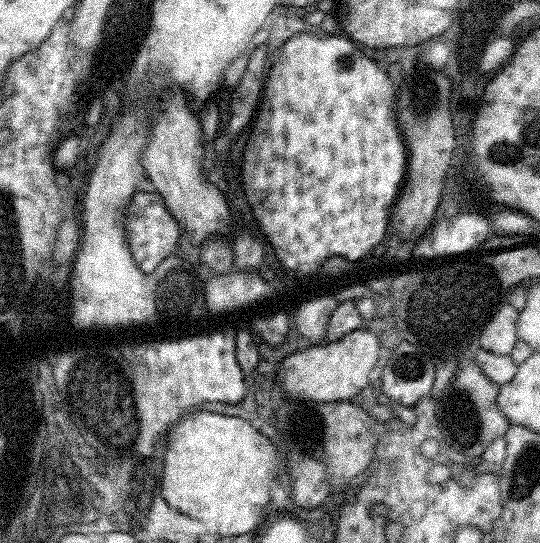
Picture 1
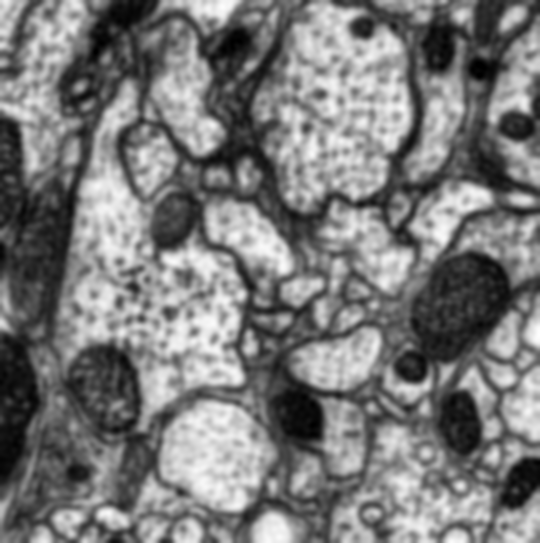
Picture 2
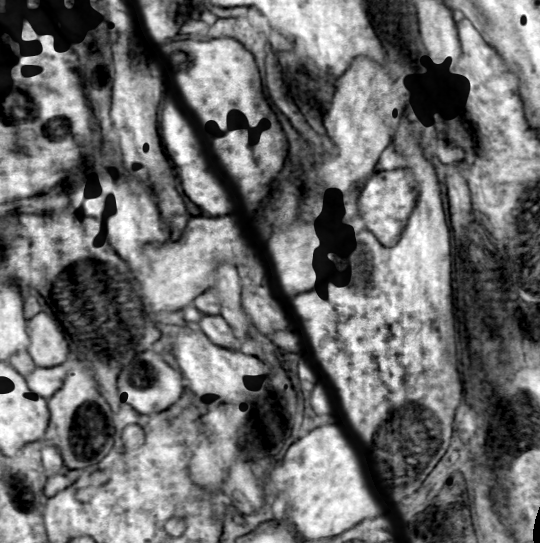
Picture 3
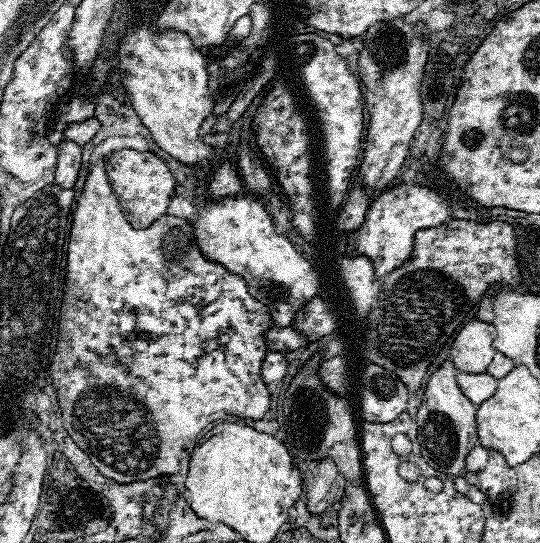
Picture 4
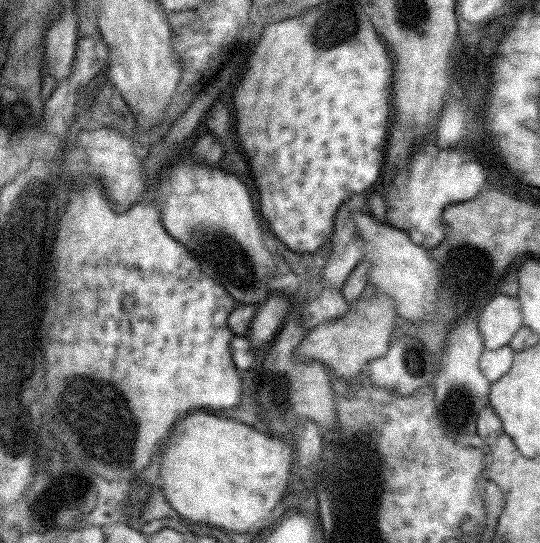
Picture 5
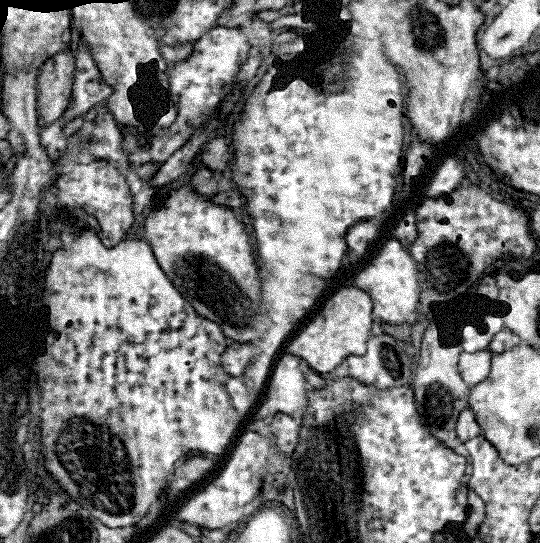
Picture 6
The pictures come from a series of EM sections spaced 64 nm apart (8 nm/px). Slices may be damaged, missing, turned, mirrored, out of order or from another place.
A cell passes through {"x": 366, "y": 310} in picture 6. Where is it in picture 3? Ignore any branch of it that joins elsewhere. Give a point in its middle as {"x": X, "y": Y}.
{"x": 217, "y": 374}

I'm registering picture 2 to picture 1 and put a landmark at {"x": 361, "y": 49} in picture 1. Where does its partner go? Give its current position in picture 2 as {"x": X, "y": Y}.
{"x": 380, "y": 15}

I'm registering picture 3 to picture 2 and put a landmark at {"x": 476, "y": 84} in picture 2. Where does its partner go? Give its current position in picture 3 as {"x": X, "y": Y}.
{"x": 102, "y": 89}

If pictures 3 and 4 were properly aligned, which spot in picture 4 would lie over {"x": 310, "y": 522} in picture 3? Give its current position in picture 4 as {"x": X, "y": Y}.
{"x": 265, "y": 524}

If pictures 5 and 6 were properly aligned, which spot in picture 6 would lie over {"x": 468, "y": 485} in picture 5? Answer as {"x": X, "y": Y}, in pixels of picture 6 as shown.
{"x": 448, "y": 491}

